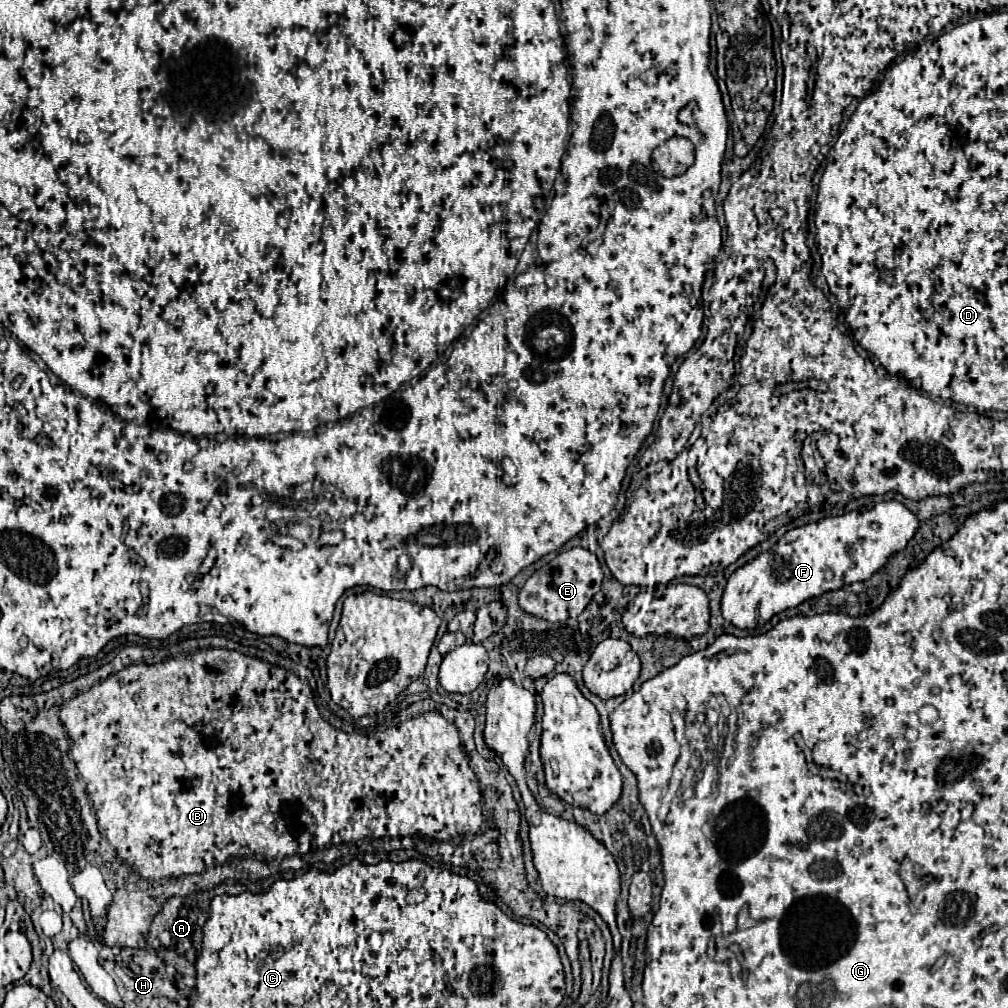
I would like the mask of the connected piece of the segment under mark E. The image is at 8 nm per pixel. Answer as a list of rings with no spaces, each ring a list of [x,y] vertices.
[[[572,548],[566,552],[560,552],[554,560],[544,564],[540,570],[536,570],[520,590],[520,608],[528,614],[534,614],[538,618],[544,618],[548,622],[562,622],[568,618],[576,618],[582,614],[582,610],[588,606],[592,596],[600,590],[602,584],[602,568],[596,558],[586,548]]]

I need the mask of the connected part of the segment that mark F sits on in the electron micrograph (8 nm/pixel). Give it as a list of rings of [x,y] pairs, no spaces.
[[[898,500],[876,502],[864,512],[828,516],[792,528],[770,550],[760,552],[728,578],[722,594],[722,616],[736,628],[752,630],[764,626],[774,614],[794,608],[808,598],[852,582],[864,582],[878,572],[894,552],[908,544],[916,528],[916,514]]]

